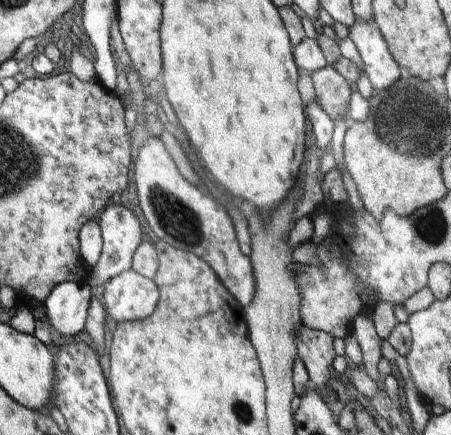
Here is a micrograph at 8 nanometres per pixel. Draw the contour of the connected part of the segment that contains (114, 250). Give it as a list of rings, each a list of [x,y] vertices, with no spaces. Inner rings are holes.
[[[107,206],[99,218],[95,220],[97,226],[99,226],[99,232],[101,232],[101,240],[103,240],[103,248],[101,248],[101,254],[99,254],[99,260],[93,268],[89,268],[89,278],[87,278],[87,286],[93,288],[93,286],[99,286],[105,282],[109,282],[111,278],[119,276],[121,272],[127,272],[131,270],[131,256],[135,252],[135,248],[143,242],[143,236],[141,236],[141,226],[137,222],[137,218],[131,214],[129,208],[121,208],[121,206]]]

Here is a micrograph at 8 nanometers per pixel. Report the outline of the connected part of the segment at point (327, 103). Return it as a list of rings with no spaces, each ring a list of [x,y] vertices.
[[[323,66],[315,72],[311,72],[311,82],[313,82],[313,92],[315,92],[315,102],[319,108],[331,118],[343,118],[347,112],[347,104],[351,100],[351,90],[345,78],[341,78],[331,66]]]

